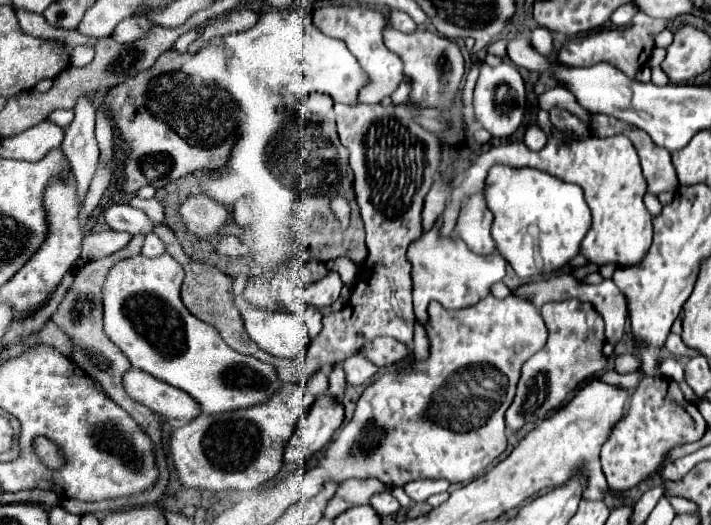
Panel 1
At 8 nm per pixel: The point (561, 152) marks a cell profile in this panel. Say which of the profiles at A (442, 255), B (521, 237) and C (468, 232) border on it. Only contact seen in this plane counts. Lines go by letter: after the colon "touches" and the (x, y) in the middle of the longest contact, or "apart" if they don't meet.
A: touches (441, 229)
B: touches (556, 178)
C: touches (461, 208)

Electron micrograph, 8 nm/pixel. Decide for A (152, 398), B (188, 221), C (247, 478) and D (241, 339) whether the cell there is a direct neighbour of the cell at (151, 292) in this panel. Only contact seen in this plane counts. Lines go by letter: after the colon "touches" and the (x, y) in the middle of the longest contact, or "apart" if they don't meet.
A: touches (169, 384)
B: apart
C: touches (242, 408)
D: touches (195, 315)

